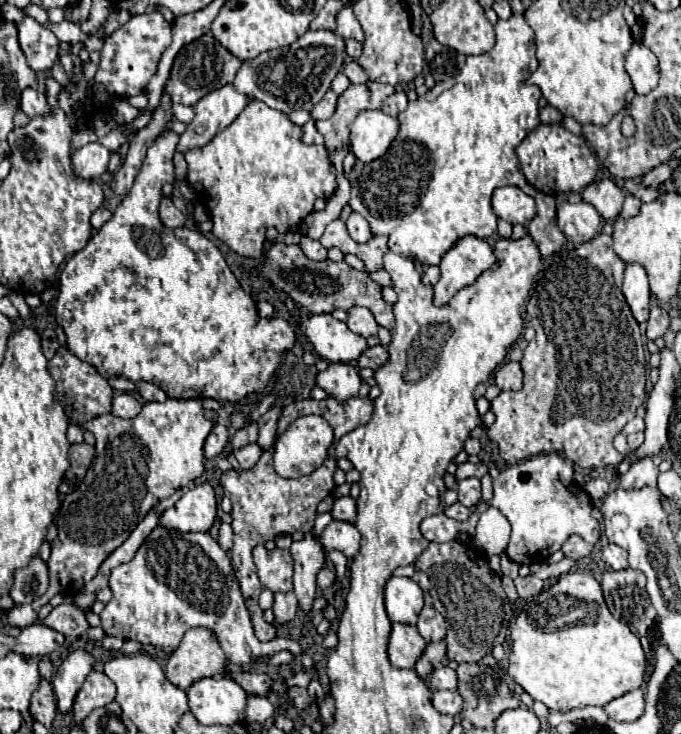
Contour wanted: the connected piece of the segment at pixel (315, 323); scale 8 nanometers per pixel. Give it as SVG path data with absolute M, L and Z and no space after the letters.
M315 314L303 320L303 330L313 344L313 350L327 362L353 362L367 350L367 340L359 334L353 334L345 322L335 320L331 314Z

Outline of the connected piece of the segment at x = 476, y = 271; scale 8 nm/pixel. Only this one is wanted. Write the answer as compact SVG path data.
M465 236L441 260L441 278L433 286L433 304L445 306L461 288L471 286L481 272L495 264L493 248L487 240Z

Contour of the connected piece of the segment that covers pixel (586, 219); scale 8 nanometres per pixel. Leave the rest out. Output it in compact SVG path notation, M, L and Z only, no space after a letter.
M563 202L557 208L557 224L561 226L569 242L581 244L591 240L597 232L601 232L605 220L587 202L579 202L579 204Z

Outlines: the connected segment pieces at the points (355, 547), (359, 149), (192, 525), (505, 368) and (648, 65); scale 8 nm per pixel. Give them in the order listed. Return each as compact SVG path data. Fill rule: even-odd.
M333 520L321 536L325 550L339 550L347 556L347 560L353 560L353 556L359 552L359 540L361 534L353 524L337 522L337 520Z
M365 110L351 124L351 152L357 156L357 160L369 164L387 152L387 148L391 146L391 142L397 136L397 132L399 132L397 118L387 116L383 110Z
M199 484L187 490L175 506L167 508L159 526L179 532L207 532L217 516L217 500L215 492L209 484Z
M505 362L497 372L497 388L501 390L521 390L523 388L523 372L519 362Z
M635 42L631 46L631 52L625 62L625 70L631 76L631 82L637 94L647 94L657 86L659 82L657 64L659 64L657 56L649 48L645 48L641 42Z

